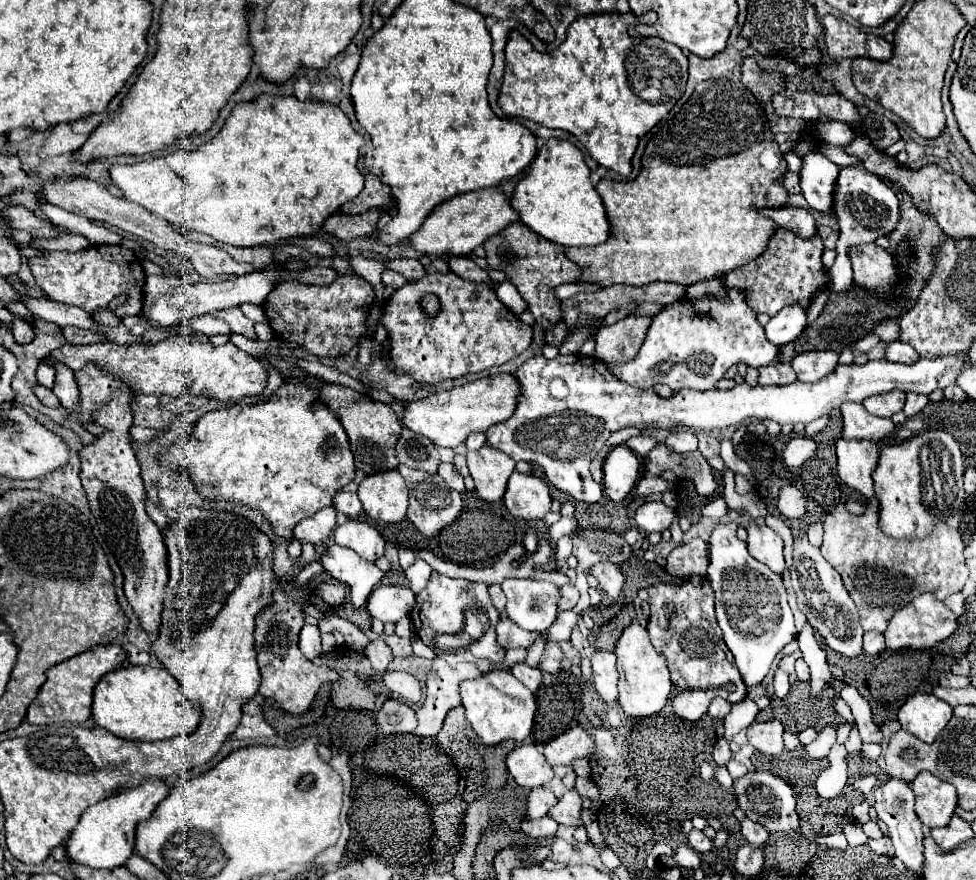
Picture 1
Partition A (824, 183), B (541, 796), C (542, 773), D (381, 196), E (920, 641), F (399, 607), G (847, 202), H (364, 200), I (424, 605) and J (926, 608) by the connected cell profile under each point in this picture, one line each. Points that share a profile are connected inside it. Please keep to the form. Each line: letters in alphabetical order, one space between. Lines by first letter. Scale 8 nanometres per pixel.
A
B
C
D H
E J
F
G
I

